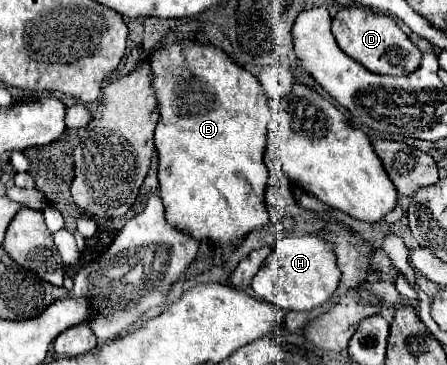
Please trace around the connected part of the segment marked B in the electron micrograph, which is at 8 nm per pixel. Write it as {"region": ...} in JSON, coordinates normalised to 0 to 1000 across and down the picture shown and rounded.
{"region":[[[403,112],[385,129],[367,129],[358,145],[345,145],[340,156],[340,233],[349,249],[349,271],[353,271],[353,304],[358,304],[358,332],[349,342],[349,414],[353,414],[353,529],[358,545],[367,556],[367,584],[371,584],[371,605],[389,622],[403,627],[407,638],[430,638],[430,649],[438,649],[443,666],[479,666],[479,671],[515,671],[528,660],[550,655],[564,633],[577,633],[586,622],[595,622],[604,611],[604,589],[600,589],[600,567],[595,567],[595,501],[600,501],[600,468],[595,452],[586,441],[591,430],[591,403],[595,403],[595,364],[600,364],[600,332],[609,321],[609,293],[600,288],[595,255],[586,244],[586,233],[577,227],[577,216],[532,184],[501,140],[474,129],[474,123],[447,123],[447,118],[425,118],[425,112]]]}

